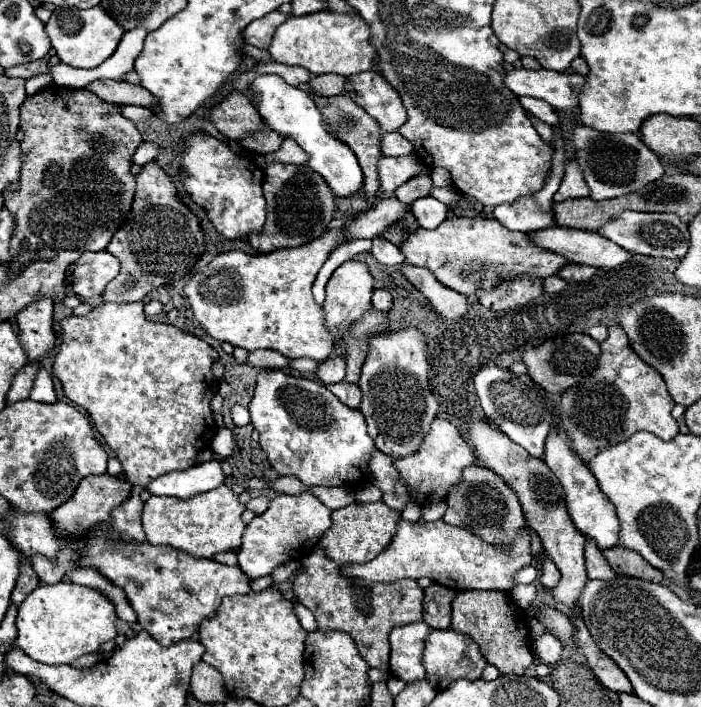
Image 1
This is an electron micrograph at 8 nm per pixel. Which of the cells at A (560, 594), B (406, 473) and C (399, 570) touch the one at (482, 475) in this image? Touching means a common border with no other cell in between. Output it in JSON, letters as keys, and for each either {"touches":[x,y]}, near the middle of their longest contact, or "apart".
{"A":{"touches":[508,486]},"B":{"touches":[460,479]},"C":{"touches":[483,538]}}

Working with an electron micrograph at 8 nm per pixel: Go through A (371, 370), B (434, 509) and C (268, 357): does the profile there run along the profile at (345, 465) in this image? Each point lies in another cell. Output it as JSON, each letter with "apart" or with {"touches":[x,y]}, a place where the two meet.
{"A":{"touches":[367,427]},"B":"apart","C":{"touches":[273,369]}}

